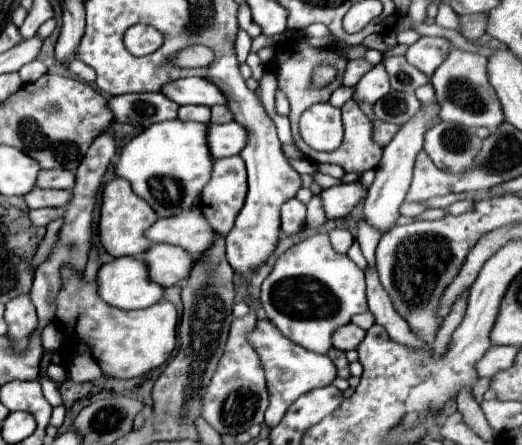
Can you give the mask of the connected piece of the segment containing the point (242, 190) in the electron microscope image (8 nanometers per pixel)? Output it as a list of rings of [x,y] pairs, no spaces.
[[[233,155],[229,159],[215,159],[211,179],[201,193],[201,211],[209,221],[209,225],[221,235],[227,235],[233,229],[235,217],[241,211],[245,197],[247,197],[247,171],[243,159],[239,155]]]

